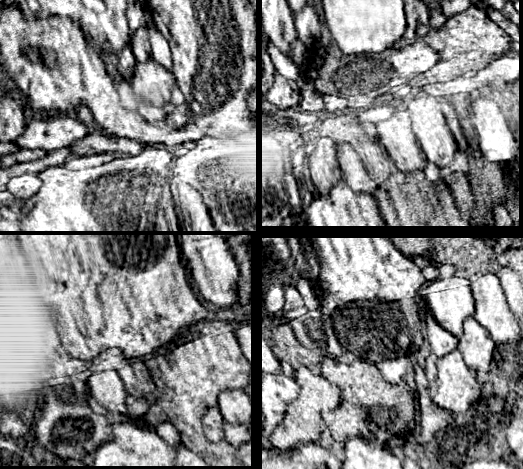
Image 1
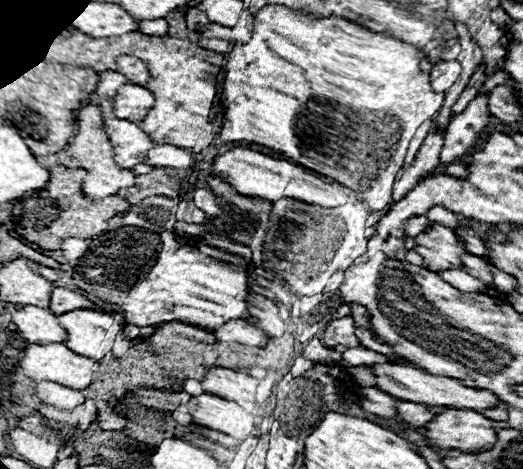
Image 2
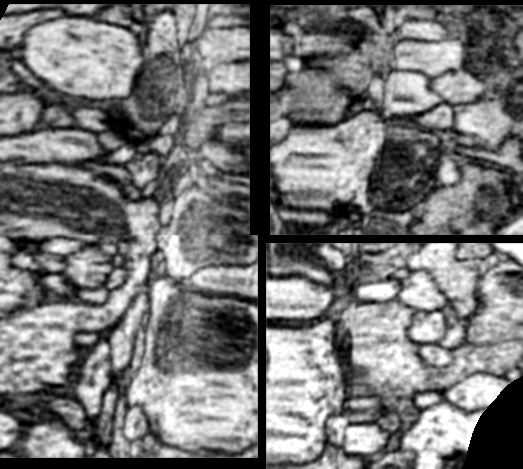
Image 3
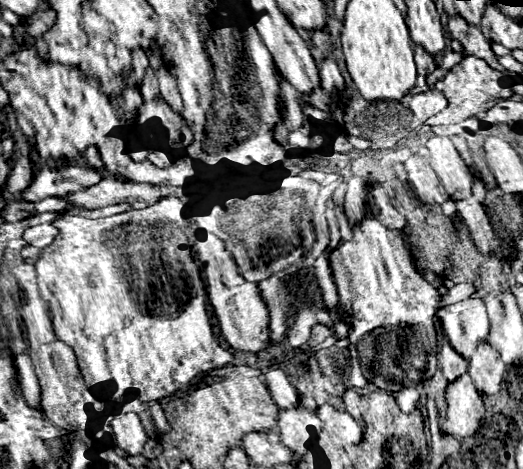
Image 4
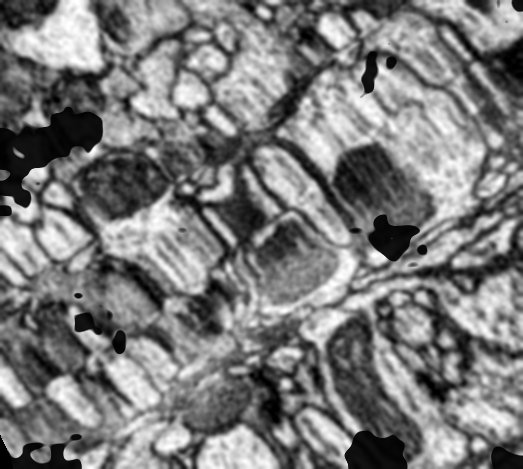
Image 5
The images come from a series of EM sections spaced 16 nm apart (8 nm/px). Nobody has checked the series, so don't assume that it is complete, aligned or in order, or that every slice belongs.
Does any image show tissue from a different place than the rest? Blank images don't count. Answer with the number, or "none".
none

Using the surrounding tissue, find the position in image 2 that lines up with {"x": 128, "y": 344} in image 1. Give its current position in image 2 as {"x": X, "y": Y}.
{"x": 243, "y": 54}

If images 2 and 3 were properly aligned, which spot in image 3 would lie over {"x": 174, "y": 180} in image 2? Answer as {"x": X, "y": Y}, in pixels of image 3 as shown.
{"x": 368, "y": 271}

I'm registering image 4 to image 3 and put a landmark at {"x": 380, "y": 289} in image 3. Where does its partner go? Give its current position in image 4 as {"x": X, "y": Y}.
{"x": 285, "y": 390}

